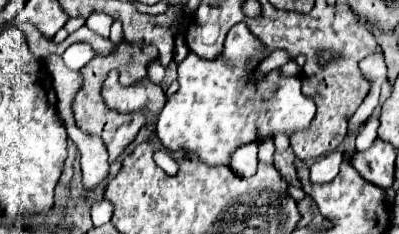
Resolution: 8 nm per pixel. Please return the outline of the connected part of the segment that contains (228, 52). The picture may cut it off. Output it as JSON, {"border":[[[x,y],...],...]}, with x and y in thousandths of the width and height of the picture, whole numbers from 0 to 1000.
{"border":[[[612,94],[576,120],[546,248],[516,256],[471,222],[446,274],[446,385],[421,419],[396,504],[396,590],[431,641],[491,658],[521,709],[571,701],[581,650],[627,607],[657,607],[682,573],[767,556],[792,496],[792,444],[757,393],[757,342],[727,333],[702,291],[652,316],[627,282],[642,231],[667,222],[647,154]]]}

